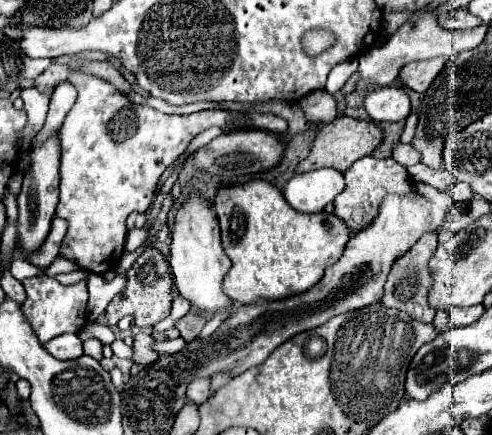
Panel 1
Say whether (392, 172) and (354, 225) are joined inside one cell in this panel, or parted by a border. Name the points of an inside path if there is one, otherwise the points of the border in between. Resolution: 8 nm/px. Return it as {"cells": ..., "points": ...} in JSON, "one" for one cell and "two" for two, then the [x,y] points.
{"cells":"one","points":[[358,199]]}

